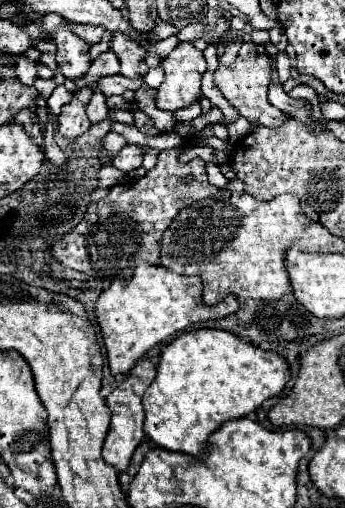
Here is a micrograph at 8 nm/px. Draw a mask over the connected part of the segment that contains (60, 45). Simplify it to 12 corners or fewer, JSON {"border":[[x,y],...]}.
{"border":[[57,27],[55,57],[65,77],[87,73],[89,45]]}

